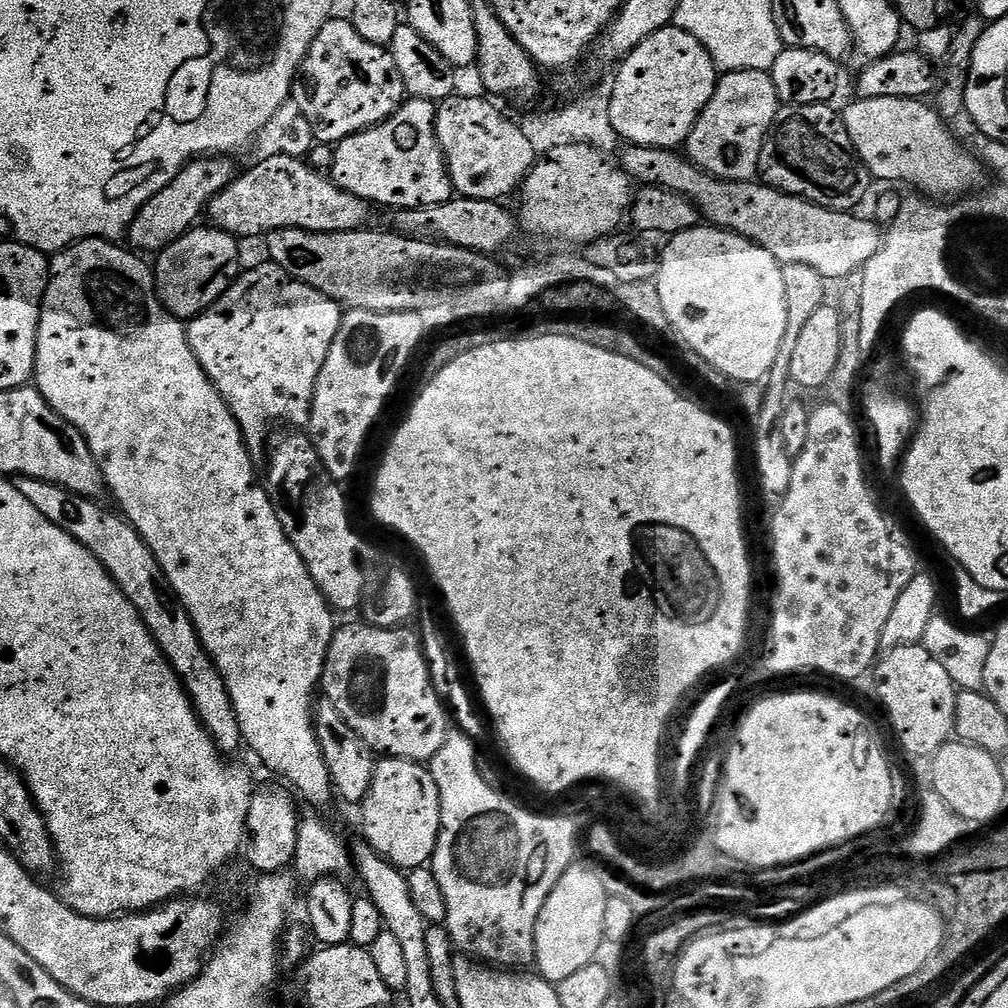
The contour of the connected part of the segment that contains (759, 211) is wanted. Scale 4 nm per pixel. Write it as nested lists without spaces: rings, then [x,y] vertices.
[[[635,146],[625,149],[622,167],[633,181],[687,196],[709,225],[751,240],[781,265],[810,266],[810,270],[818,270],[825,281],[832,282],[851,272],[859,273],[880,248],[882,232],[871,219],[859,220],[852,212],[835,212],[797,196],[787,196],[763,182],[717,180],[672,150]]]

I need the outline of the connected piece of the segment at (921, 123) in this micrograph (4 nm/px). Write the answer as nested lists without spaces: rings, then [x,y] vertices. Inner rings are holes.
[[[893,96],[869,100],[856,98],[853,101],[848,109],[843,109],[844,125],[865,168],[875,179],[877,176],[880,180],[901,180],[904,184],[913,184],[917,193],[940,202],[963,197],[977,187],[975,184],[980,180],[981,165],[973,157],[968,158],[956,145],[955,138],[948,133],[949,125],[935,107],[927,108],[923,99],[903,100]]]

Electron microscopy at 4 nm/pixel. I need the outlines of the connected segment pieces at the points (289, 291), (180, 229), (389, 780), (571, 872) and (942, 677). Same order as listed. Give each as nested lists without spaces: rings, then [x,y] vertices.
[[[263,263],[249,272],[241,271],[209,308],[199,316],[191,317],[186,324],[194,358],[198,358],[202,370],[218,390],[230,414],[234,414],[240,433],[244,436],[244,445],[253,454],[259,453],[268,436],[264,429],[268,420],[307,425],[318,374],[322,370],[322,362],[326,362],[326,354],[330,354],[330,342],[334,342],[334,334],[338,334],[342,315],[341,305],[326,294],[298,282],[276,264]]]
[[[214,156],[193,160],[191,164],[187,164],[176,175],[174,182],[170,182],[170,186],[154,194],[154,198],[150,198],[146,206],[142,206],[142,210],[128,227],[127,243],[141,253],[156,254],[167,248],[176,237],[183,236],[199,221],[196,220],[199,216],[205,215],[208,203],[237,175],[238,168],[235,168],[232,162],[231,159]]]
[[[380,758],[376,761],[374,778],[363,804],[359,805],[360,824],[364,827],[363,839],[383,860],[389,860],[395,868],[411,870],[423,868],[436,852],[440,833],[440,791],[434,786],[431,771],[423,763],[414,760]]]
[[[573,862],[558,878],[554,890],[542,906],[542,914],[536,923],[536,962],[535,971],[545,980],[557,985],[562,978],[582,970],[582,966],[597,959],[596,951],[605,943],[602,921],[606,915],[606,902],[609,895],[598,878],[595,867],[587,868],[580,862]]]
[[[923,643],[911,644],[910,646],[898,646],[894,650],[884,652],[874,665],[874,676],[875,672],[876,696],[882,703],[884,703],[884,708],[888,711],[888,720],[892,723],[892,728],[896,731],[896,736],[900,739],[901,746],[912,756],[925,756],[925,758],[935,756],[936,751],[939,750],[943,744],[947,744],[953,739],[956,730],[956,694],[958,689],[956,683],[950,678],[950,674],[946,674],[946,669],[939,664],[938,658],[934,658],[924,649]]]

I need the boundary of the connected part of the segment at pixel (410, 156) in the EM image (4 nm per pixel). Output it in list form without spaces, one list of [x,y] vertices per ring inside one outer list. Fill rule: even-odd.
[[[405,99],[390,118],[335,145],[330,178],[339,188],[384,208],[429,208],[453,199],[454,189],[436,138],[436,104]]]

